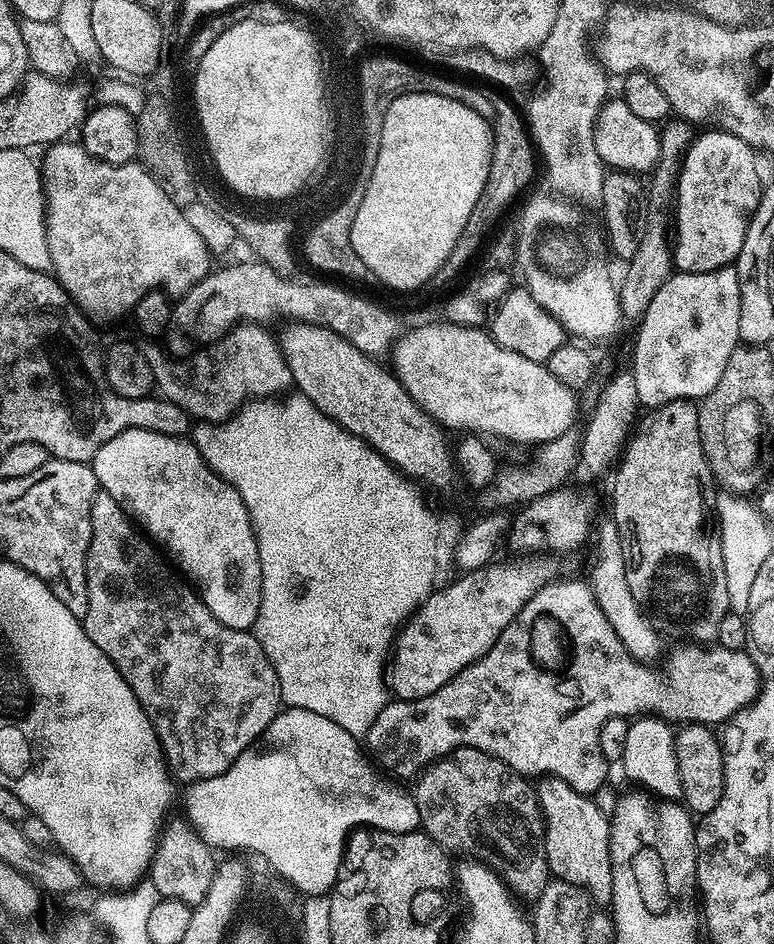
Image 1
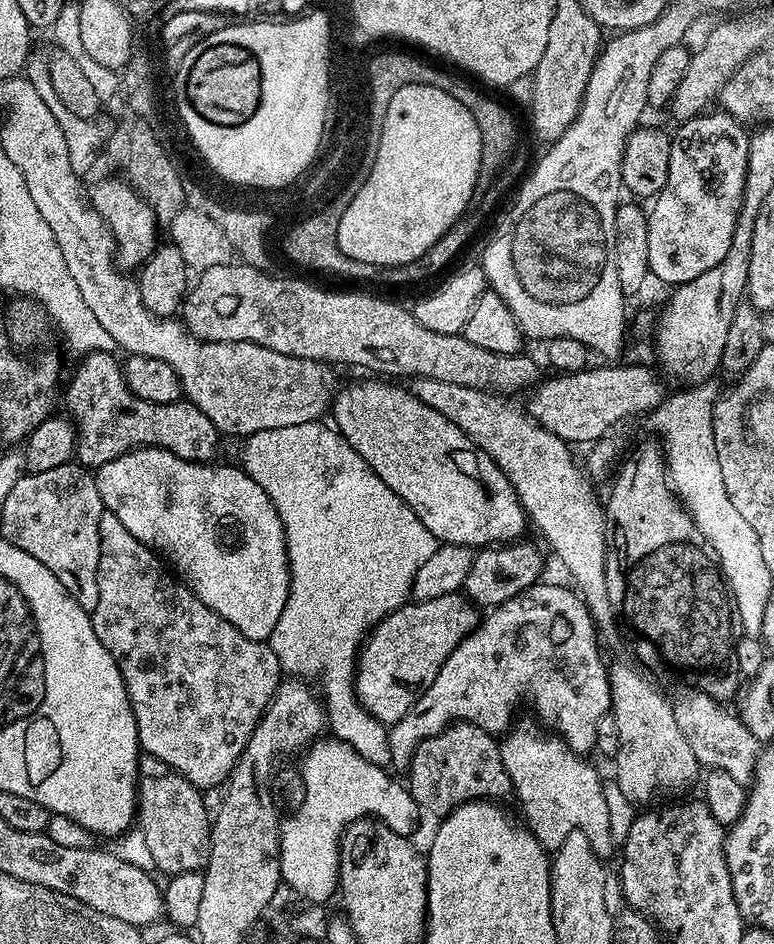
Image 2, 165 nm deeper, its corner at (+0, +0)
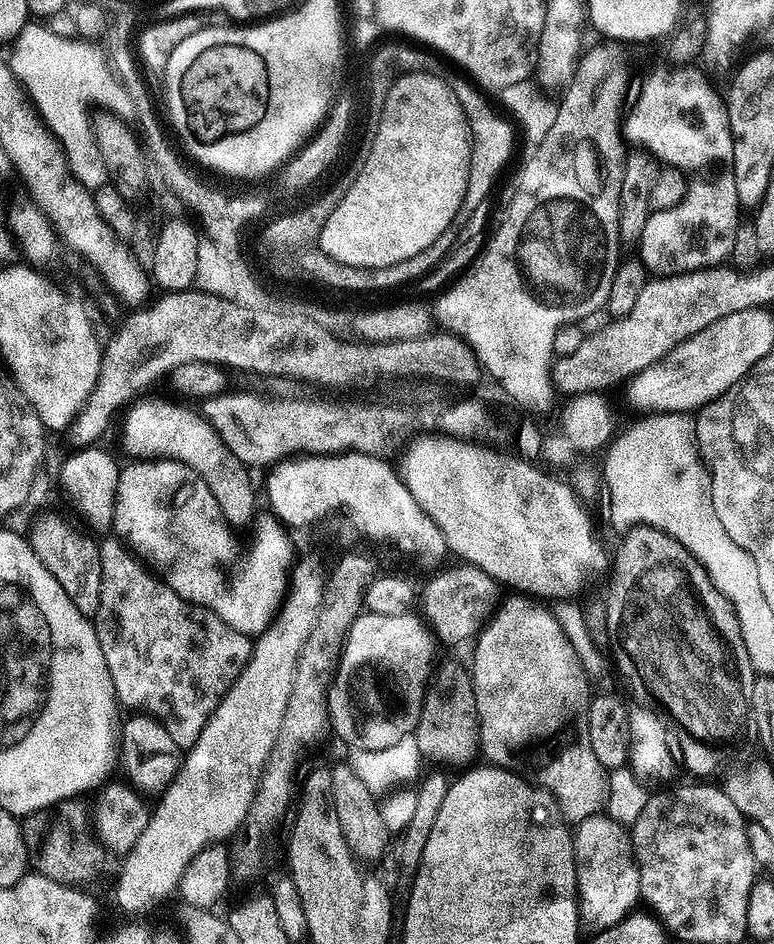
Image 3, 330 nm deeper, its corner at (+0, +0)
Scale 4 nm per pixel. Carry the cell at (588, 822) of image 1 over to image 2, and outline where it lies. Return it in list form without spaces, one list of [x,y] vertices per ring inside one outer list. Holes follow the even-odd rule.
[[[516,726],[503,737],[500,744],[502,762],[512,779],[515,799],[520,799],[520,808],[524,811],[523,823],[536,835],[545,850],[558,849],[562,842],[566,842],[566,838],[570,838],[572,832],[581,832],[586,834],[586,838],[590,838],[590,846],[600,857],[608,858],[614,851],[614,845],[611,840],[610,815],[603,793],[604,780],[596,773],[594,765],[584,761],[587,759],[581,753],[565,744],[559,735],[551,735],[547,736],[536,728]]]

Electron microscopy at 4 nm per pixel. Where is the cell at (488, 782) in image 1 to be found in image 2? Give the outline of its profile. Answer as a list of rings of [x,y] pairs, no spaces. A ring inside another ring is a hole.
[[[452,724],[449,728],[444,728],[436,736],[426,738],[416,747],[416,752],[412,755],[412,763],[407,769],[407,787],[410,789],[412,797],[418,802],[418,806],[425,813],[428,812],[435,818],[449,816],[454,809],[460,808],[464,804],[473,802],[500,802],[503,796],[511,797],[514,789],[510,774],[506,772],[506,766],[502,762],[500,744],[493,733],[482,730],[473,724]]]

